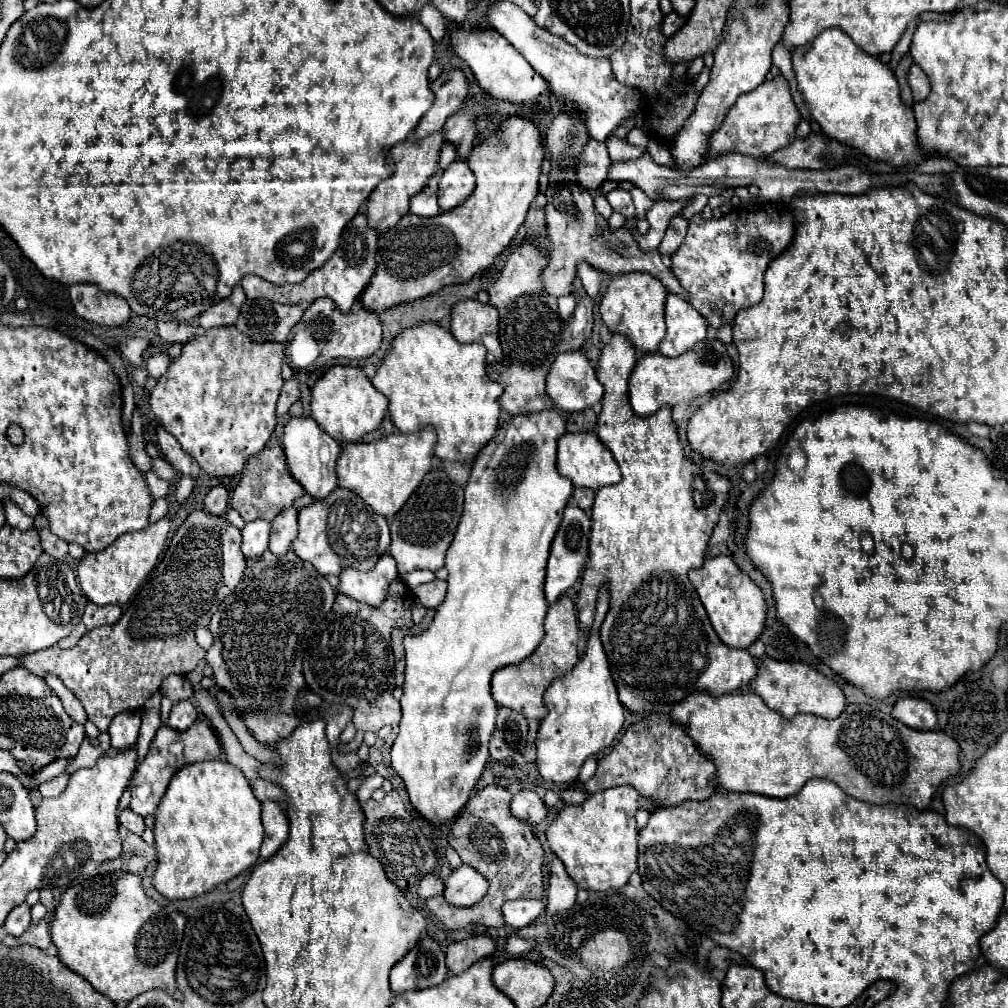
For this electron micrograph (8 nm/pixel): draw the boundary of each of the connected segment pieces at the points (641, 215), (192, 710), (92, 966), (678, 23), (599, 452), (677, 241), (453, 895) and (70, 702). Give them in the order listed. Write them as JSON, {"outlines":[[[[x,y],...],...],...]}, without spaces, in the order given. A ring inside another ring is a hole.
{"outlines":[[[[634,187],[631,191],[631,196],[636,209],[636,219],[644,219],[647,211],[652,207],[654,201],[651,200],[642,190]]],[[[178,701],[170,711],[168,725],[176,731],[186,731],[198,717],[198,709],[192,701]]],[[[106,873],[96,875],[66,889],[56,905],[50,935],[52,943],[58,947],[58,957],[68,969],[82,975],[98,993],[110,997],[114,1003],[130,1003],[136,995],[150,989],[166,989],[172,997],[182,999],[180,989],[176,989],[176,961],[180,941],[184,937],[186,917],[182,913],[166,913],[166,909],[152,901],[142,887],[140,877],[134,873]]],[[[672,11],[670,15],[664,17],[664,21],[662,21],[662,31],[664,31],[668,37],[672,37],[684,23],[686,23],[686,17],[680,17],[680,15],[676,15],[676,13]]],[[[564,433],[558,439],[556,467],[564,477],[574,483],[574,487],[588,487],[596,491],[604,485],[616,485],[620,481],[620,469],[616,459],[594,433]]],[[[682,215],[672,217],[670,225],[666,229],[666,235],[664,235],[664,239],[662,239],[660,247],[658,247],[658,251],[672,255],[682,245],[682,241],[686,237],[686,231],[688,231],[688,221]]],[[[462,865],[446,879],[444,899],[454,907],[470,907],[486,895],[486,889],[488,881],[476,869]]],[[[48,675],[48,677],[46,677],[46,683],[48,683],[48,685],[56,691],[56,695],[60,697],[66,713],[68,713],[76,723],[86,723],[86,711],[84,711],[84,707],[82,707],[82,701],[80,701],[68,687],[64,687],[62,681],[56,679],[54,675]]]]}

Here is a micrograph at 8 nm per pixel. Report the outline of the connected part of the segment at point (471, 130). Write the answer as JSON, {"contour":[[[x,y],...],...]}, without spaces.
{"contour":[[[470,97],[468,105],[464,105],[460,111],[448,117],[448,121],[444,123],[446,141],[458,147],[458,157],[464,161],[468,159],[476,139],[476,115],[472,107],[474,107],[474,99]]]}

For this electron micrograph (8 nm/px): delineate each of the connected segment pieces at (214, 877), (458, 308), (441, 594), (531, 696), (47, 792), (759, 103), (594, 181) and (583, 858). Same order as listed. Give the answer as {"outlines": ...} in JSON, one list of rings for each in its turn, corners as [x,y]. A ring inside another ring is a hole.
{"outlines":[[[[208,759],[208,761],[202,761],[202,763],[188,763],[184,765],[178,773],[174,773],[174,777],[170,779],[170,785],[154,813],[154,839],[156,839],[156,851],[158,851],[158,867],[156,867],[156,873],[154,873],[154,881],[152,885],[168,899],[190,899],[190,897],[196,897],[196,895],[202,895],[206,891],[210,891],[212,887],[220,885],[220,883],[226,883],[230,879],[234,879],[238,873],[242,873],[244,869],[248,869],[250,865],[254,865],[258,861],[258,851],[260,851],[260,845],[262,845],[262,837],[264,837],[264,829],[262,829],[262,821],[260,821],[260,801],[254,797],[252,793],[252,787],[248,783],[248,779],[244,777],[244,773],[230,765],[228,761],[222,761],[222,759]]],[[[464,299],[460,303],[454,305],[452,309],[452,325],[450,325],[452,335],[460,341],[460,343],[482,343],[488,349],[488,363],[496,363],[502,361],[502,347],[500,347],[500,339],[498,339],[498,311],[494,305],[490,303],[480,303],[478,299]]],[[[432,581],[432,583],[424,583],[416,589],[414,593],[416,601],[422,603],[426,609],[436,609],[444,597],[446,597],[446,581]]],[[[562,595],[554,605],[548,607],[544,627],[546,627],[544,639],[536,647],[536,651],[532,655],[528,655],[528,659],[516,663],[516,665],[500,667],[492,677],[494,701],[500,707],[510,707],[510,709],[522,713],[526,719],[544,719],[548,715],[548,709],[542,699],[546,687],[550,685],[552,679],[560,677],[562,673],[568,673],[578,661],[578,641],[580,641],[582,631],[578,627],[574,603],[570,601],[570,597]]],[[[58,775],[58,777],[48,779],[46,783],[42,783],[38,787],[38,791],[40,791],[42,797],[58,797],[64,791],[66,783],[68,783],[68,775]]],[[[778,75],[772,81],[762,83],[758,89],[744,93],[726,113],[724,123],[710,135],[710,145],[706,159],[720,157],[724,153],[740,153],[748,157],[772,155],[776,149],[790,145],[796,139],[796,125],[800,121],[800,111],[792,99],[788,81]]],[[[590,139],[576,163],[576,183],[584,185],[584,189],[596,189],[606,181],[608,167],[610,159],[606,143]]],[[[630,785],[604,789],[588,795],[588,799],[580,805],[564,805],[554,823],[548,825],[546,839],[554,855],[564,863],[568,875],[576,881],[578,889],[620,889],[638,869],[638,827],[634,815],[640,809],[653,812],[656,807],[653,800],[640,797],[640,793],[636,793],[636,789],[632,789]]]]}

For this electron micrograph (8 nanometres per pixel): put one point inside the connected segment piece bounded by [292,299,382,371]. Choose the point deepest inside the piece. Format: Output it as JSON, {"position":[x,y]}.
{"position":[357,334]}

